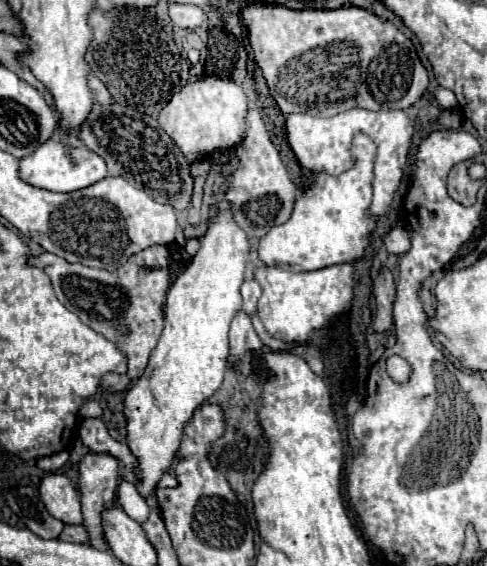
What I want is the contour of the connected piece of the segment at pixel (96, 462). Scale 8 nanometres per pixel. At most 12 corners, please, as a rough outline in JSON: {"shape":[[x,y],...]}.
{"shape":[[108,453],[80,463],[84,527],[106,549],[100,513],[112,505],[118,461]]}

